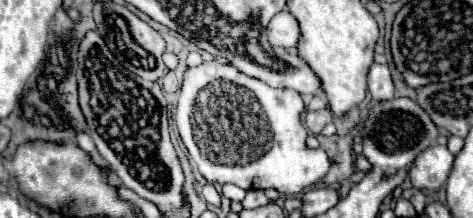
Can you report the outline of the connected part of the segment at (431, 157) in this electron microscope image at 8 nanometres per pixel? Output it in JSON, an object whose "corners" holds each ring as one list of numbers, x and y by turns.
{"corners":[[435,144,415,158,409,176,415,188,435,192,447,180,451,166,453,166,453,154,447,150,447,146]]}

